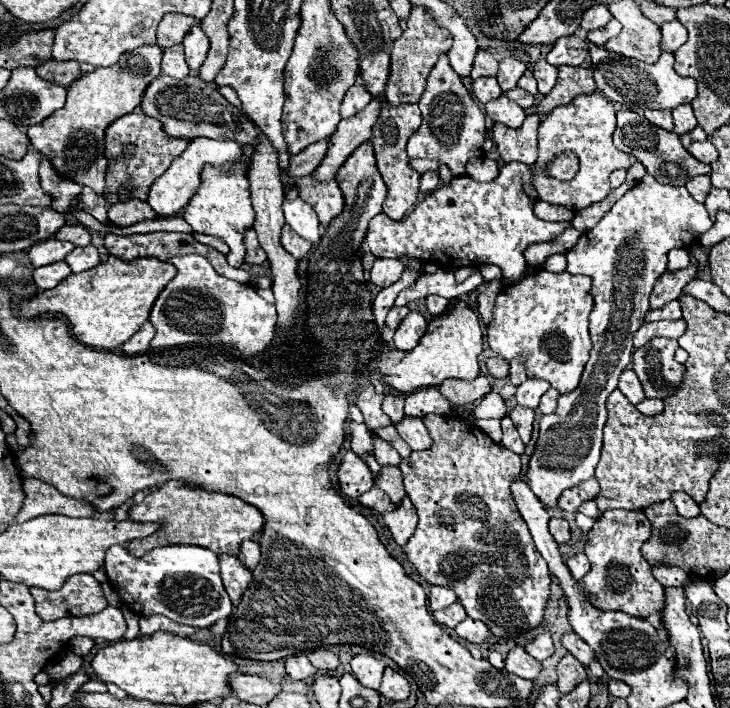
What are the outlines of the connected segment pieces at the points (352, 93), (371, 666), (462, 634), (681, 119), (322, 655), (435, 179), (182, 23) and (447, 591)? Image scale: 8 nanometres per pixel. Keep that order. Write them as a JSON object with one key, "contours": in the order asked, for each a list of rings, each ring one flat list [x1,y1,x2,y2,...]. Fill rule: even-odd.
{"contours":[[[355,84,349,88,349,92,345,94,345,100,341,104,341,114,343,118,349,118,353,116,355,112,359,112,361,108,365,108,369,102,373,100,373,96,369,94,369,90,361,84]],[[357,654,351,660,351,668,363,686,373,688,373,690,381,686,381,676,385,670,385,662,381,658,371,656,371,654]],[[465,618,457,628,455,628,457,636,461,640,467,640,467,642,473,642,473,644,483,644,487,638,489,638,489,628,487,624,479,622,479,620,473,620,473,618]],[[683,106,683,108,675,108,673,112,673,120,675,120,675,134,677,136,685,136,687,132,691,132,698,125,697,118,693,116,691,106]],[[319,648,315,652,307,652,307,658,311,660,311,664,315,664,315,668,319,668,321,672,331,672,331,670,337,670,337,666,341,664,339,658,325,650,325,648]],[[437,170,425,172,421,176,421,192,433,192,437,186,439,186,439,174,437,174]],[[167,14,159,28,157,28,157,44,161,48,169,48,175,46,179,42,183,42,187,30,191,24,197,24,199,20,193,20,191,16,179,16,179,14]],[[431,586,431,592,429,592,429,604,431,604,431,610,441,610,441,608,447,608,451,606,453,602,457,602,457,594,451,590,451,588,443,588,443,586]]]}

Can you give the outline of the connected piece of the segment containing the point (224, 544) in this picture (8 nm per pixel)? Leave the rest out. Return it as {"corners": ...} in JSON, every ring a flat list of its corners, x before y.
{"corners":[[165,482,157,492,145,496,141,504,131,506,129,518,135,522,161,522,163,528,147,538,131,540,129,552,135,556,143,556,153,548,167,546,167,544,195,544,203,546,215,554,233,554,239,556,243,540,257,540,257,534,263,530,263,514,229,494,221,492,207,492,195,486,187,486,183,482]]}

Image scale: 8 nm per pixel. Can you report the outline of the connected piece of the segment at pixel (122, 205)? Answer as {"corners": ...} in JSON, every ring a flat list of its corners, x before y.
{"corners":[[137,198,113,204,109,208,109,220,117,226,131,226,147,218,157,218,157,214,153,212,153,208,147,202,141,202]]}

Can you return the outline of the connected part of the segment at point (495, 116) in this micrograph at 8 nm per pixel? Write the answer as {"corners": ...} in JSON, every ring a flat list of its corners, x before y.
{"corners":[[501,94,497,100,491,100,485,104,485,110,493,122,501,122,509,128,519,128,525,120,525,110,511,102,505,94]]}

